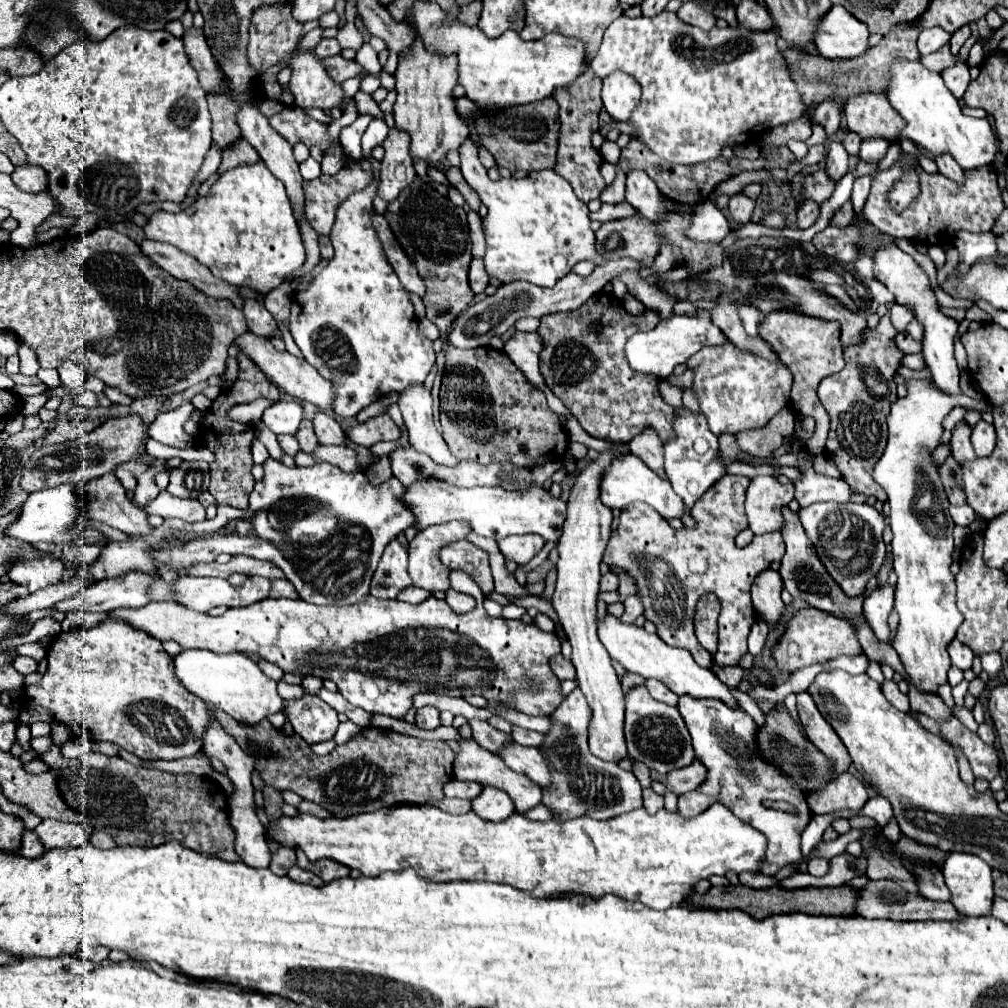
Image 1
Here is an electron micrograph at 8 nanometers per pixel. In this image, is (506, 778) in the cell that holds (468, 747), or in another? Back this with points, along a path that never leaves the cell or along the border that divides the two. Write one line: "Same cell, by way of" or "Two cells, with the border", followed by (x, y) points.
Same cell, by way of (486, 763)

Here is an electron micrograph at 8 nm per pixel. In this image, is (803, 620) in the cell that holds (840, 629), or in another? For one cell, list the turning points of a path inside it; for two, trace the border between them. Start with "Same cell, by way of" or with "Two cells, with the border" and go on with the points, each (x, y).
Same cell, by way of (819, 627)

